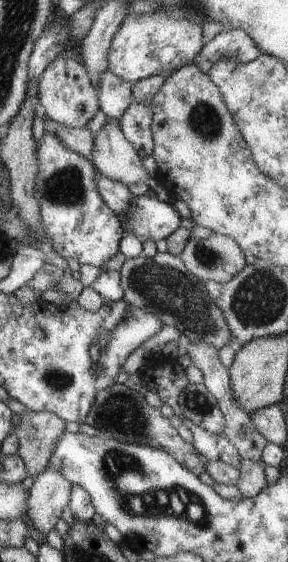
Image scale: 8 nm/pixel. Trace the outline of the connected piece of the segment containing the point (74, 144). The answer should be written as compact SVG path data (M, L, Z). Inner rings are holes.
M47 119L46 131L54 133L70 151L74 151L78 155L91 160L92 153L94 153L94 139L96 135L92 131L88 131L86 127L66 127L66 125L60 125L53 120Z

